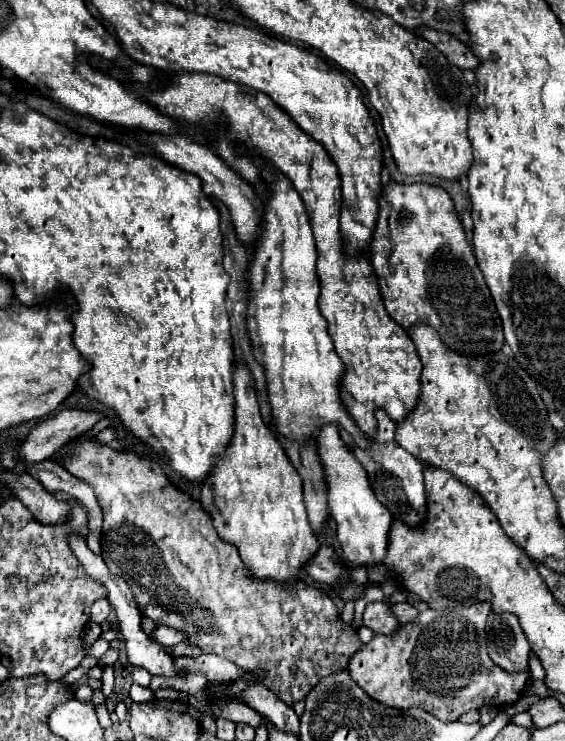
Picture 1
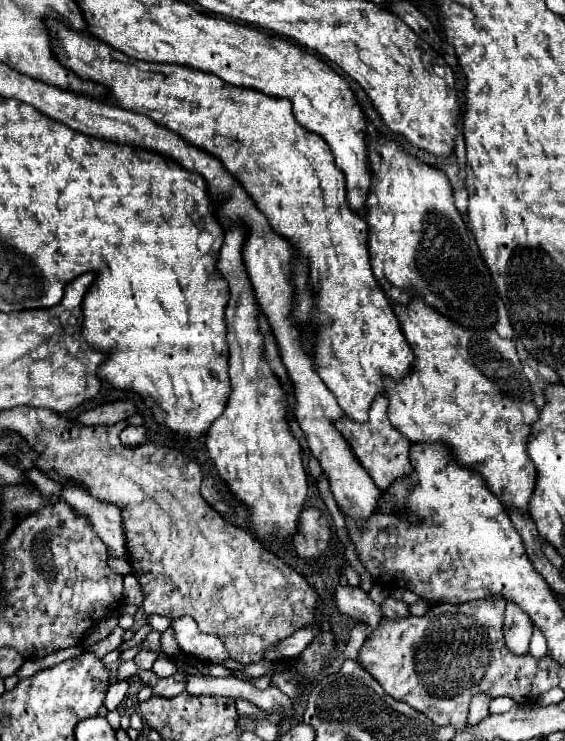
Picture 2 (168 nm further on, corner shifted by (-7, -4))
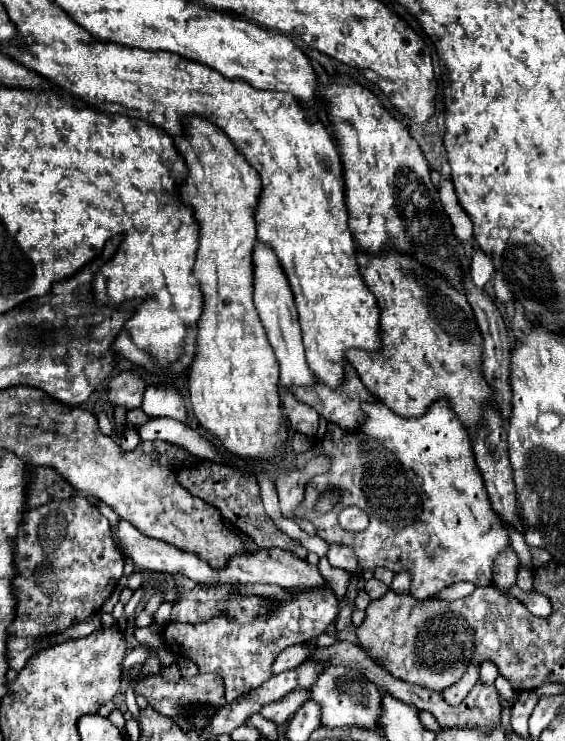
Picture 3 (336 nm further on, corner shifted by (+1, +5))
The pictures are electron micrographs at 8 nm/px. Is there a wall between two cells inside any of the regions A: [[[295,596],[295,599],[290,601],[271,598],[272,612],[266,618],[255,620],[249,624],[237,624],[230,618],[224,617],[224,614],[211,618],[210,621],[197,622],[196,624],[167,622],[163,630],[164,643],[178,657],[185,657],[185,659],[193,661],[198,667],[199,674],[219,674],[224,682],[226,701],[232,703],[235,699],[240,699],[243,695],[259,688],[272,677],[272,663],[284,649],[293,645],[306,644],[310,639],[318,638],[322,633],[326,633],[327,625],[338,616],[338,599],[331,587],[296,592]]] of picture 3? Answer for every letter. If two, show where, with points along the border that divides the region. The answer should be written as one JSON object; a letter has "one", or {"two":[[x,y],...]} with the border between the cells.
{"A":"one"}

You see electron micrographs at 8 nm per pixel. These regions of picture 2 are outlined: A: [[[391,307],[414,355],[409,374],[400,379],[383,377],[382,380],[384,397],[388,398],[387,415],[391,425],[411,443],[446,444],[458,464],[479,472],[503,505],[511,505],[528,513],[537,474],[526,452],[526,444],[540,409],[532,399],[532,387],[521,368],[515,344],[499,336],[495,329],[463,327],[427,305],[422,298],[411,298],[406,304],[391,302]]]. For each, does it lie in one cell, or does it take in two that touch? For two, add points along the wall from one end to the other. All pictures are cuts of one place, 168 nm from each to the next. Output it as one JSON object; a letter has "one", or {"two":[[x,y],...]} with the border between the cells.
{"A":"one"}

